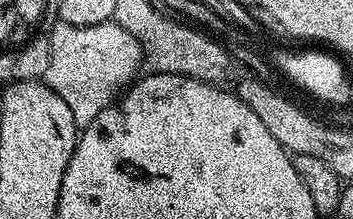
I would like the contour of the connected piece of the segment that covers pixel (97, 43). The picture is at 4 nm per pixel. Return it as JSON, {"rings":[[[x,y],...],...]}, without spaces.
{"rings":[[[58,22],[49,29],[48,35],[52,59],[48,62],[45,83],[64,98],[79,126],[90,124],[115,103],[116,97],[139,75],[144,64],[142,43],[117,22],[96,26],[72,26]]]}

